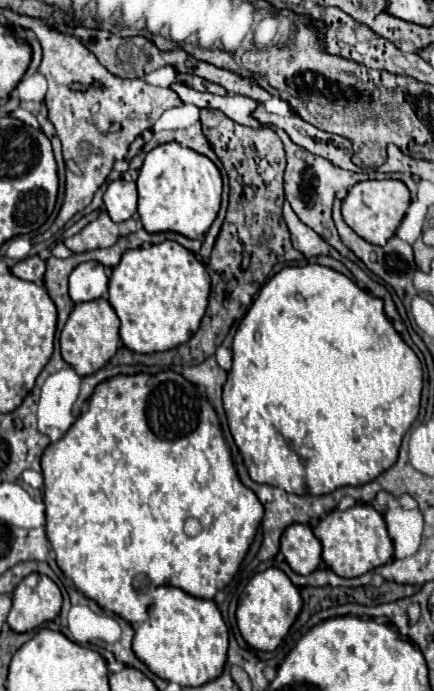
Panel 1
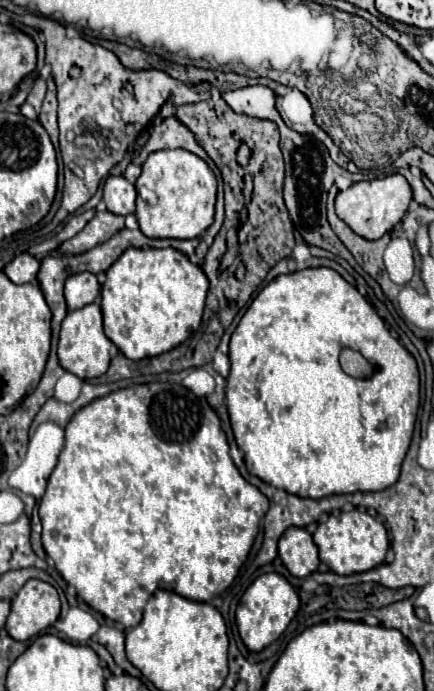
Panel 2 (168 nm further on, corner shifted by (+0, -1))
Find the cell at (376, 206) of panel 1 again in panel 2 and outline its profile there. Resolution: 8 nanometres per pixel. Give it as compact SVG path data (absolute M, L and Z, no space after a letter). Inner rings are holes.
M390 175L374 181L354 183L348 191L340 191L336 197L336 215L360 237L364 239L380 239L384 233L392 231L396 223L402 221L408 205L412 201L412 189L402 175Z

